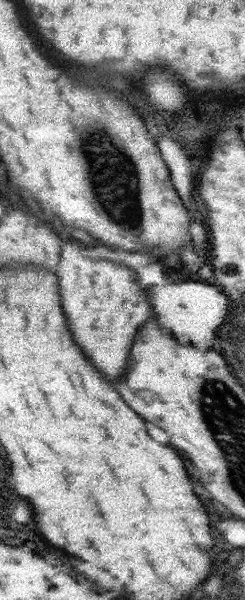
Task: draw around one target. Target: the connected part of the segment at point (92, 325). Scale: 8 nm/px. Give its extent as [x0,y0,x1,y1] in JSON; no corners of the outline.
[56,242,150,384]

